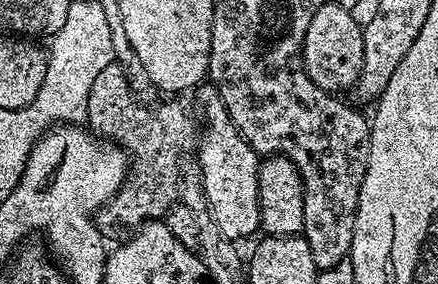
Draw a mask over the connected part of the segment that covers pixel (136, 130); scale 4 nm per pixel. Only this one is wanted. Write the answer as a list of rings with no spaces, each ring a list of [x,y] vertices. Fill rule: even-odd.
[[[118,63],[103,68],[97,79],[93,79],[86,128],[96,137],[113,141],[120,149],[129,151],[127,178],[93,217],[104,238],[111,239],[118,233],[138,230],[147,221],[166,218],[172,205],[180,200],[179,160],[183,153],[196,148],[197,121],[192,114],[192,118],[187,114],[185,106],[175,101],[178,100],[167,99],[164,105],[156,104],[154,107],[144,103],[130,89],[126,71]]]

